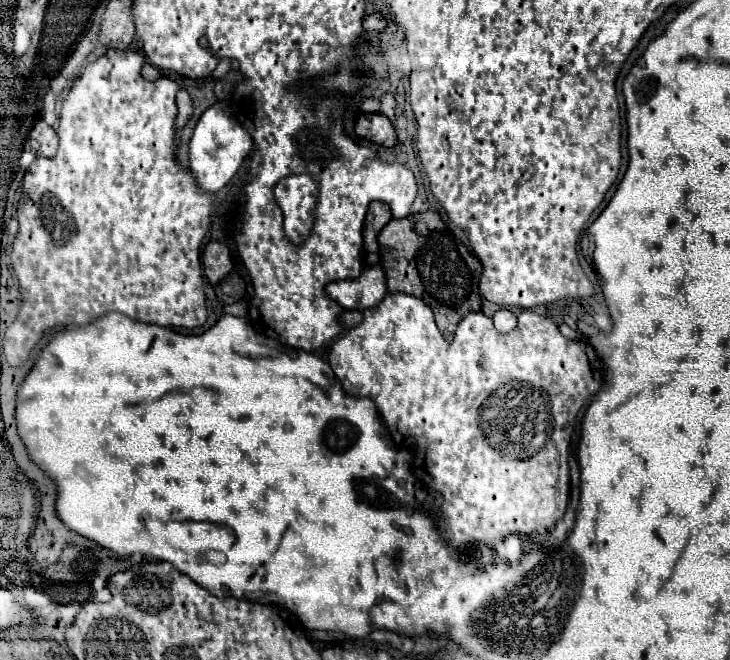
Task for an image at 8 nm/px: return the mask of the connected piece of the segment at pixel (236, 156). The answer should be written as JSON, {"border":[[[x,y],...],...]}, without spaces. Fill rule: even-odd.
{"border":[[[220,101],[202,113],[202,117],[192,133],[190,169],[194,171],[200,187],[204,191],[214,193],[214,191],[222,189],[234,177],[234,173],[240,169],[240,165],[246,159],[246,155],[250,153],[250,149],[252,149],[250,133],[230,113],[230,105],[226,101]]]}

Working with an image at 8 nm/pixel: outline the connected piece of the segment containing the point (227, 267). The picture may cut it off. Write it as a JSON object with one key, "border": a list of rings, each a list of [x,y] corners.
{"border":[[[210,241],[204,249],[204,273],[212,285],[218,285],[230,271],[232,271],[232,259],[230,251],[224,243]]]}

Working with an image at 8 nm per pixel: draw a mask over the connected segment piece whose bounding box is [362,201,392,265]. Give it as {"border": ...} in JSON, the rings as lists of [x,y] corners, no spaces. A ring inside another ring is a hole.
{"border":[[[374,201],[368,207],[366,213],[366,221],[364,221],[364,229],[362,229],[362,237],[364,237],[364,249],[366,249],[366,261],[368,265],[378,265],[380,263],[380,249],[378,249],[378,233],[382,231],[382,227],[392,219],[390,215],[390,207]]]}

